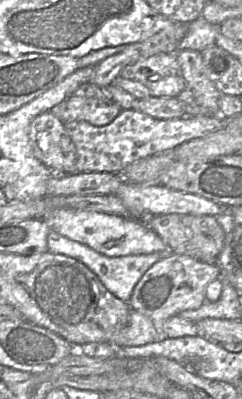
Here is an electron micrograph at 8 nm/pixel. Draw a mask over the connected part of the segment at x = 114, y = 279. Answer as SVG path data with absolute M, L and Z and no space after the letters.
M50 231L47 237L48 251L56 254L66 255L77 259L94 272L104 286L117 298L129 302L133 290L142 276L162 257L163 254L154 252L142 255L127 255L119 257L108 257L78 241Z

